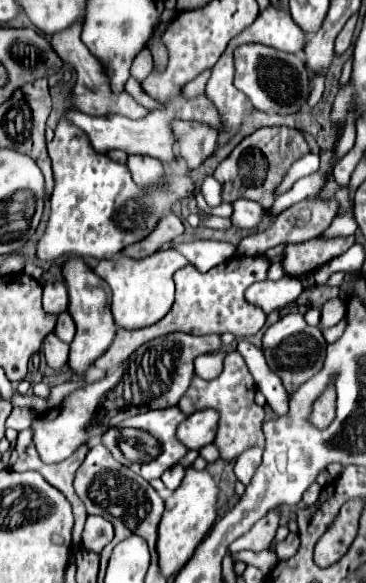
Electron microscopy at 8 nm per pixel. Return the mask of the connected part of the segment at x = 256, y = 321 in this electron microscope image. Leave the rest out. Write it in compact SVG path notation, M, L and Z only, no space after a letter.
M234 255L226 263L212 267L208 273L200 273L194 265L186 265L182 271L174 275L176 301L172 309L168 311L168 315L160 319L158 323L144 327L142 331L120 331L118 329L116 339L110 345L110 349L94 365L102 369L114 369L124 359L128 359L142 343L168 335L168 333L176 333L176 331L192 333L192 335L234 333L236 337L248 337L248 335L258 333L266 321L266 315L260 307L254 307L244 299L244 291L252 283L264 281L268 277L268 267L270 267L270 261L266 259L266 255L254 255L254 257Z

